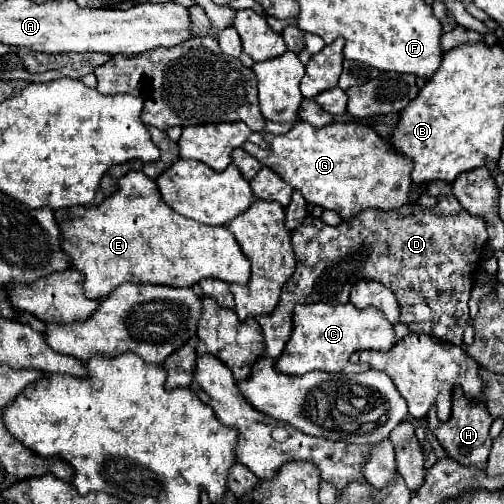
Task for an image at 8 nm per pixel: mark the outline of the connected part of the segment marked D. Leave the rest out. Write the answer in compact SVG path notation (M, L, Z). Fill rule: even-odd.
M455 195L439 197L439 203L431 209L423 209L417 203L403 205L403 209L393 211L381 211L381 209L367 209L359 213L353 219L341 221L337 227L325 225L317 217L307 217L303 225L299 225L293 231L293 249L297 257L297 271L295 275L285 283L281 303L275 307L271 315L257 317L257 323L263 329L265 337L265 357L277 359L287 341L291 339L291 327L293 327L293 307L299 303L329 303L329 305L341 305L349 301L351 287L355 281L371 279L387 285L399 305L401 305L401 323L405 323L411 333L425 333L439 337L447 343L461 345L463 343L463 331L469 323L469 295L473 289L473 275L475 267L479 263L481 251L487 245L487 229L485 221L479 217L469 215L463 205L457 201Z

